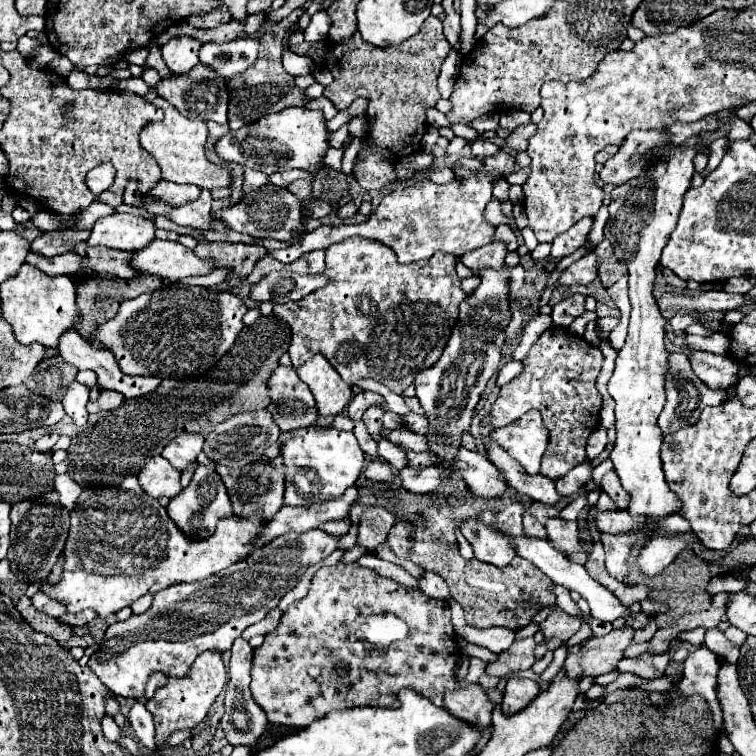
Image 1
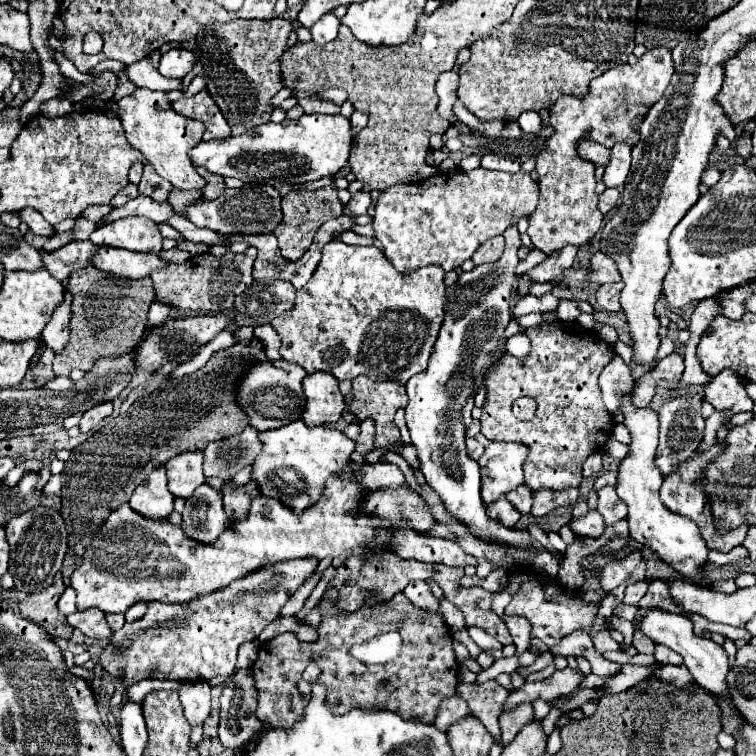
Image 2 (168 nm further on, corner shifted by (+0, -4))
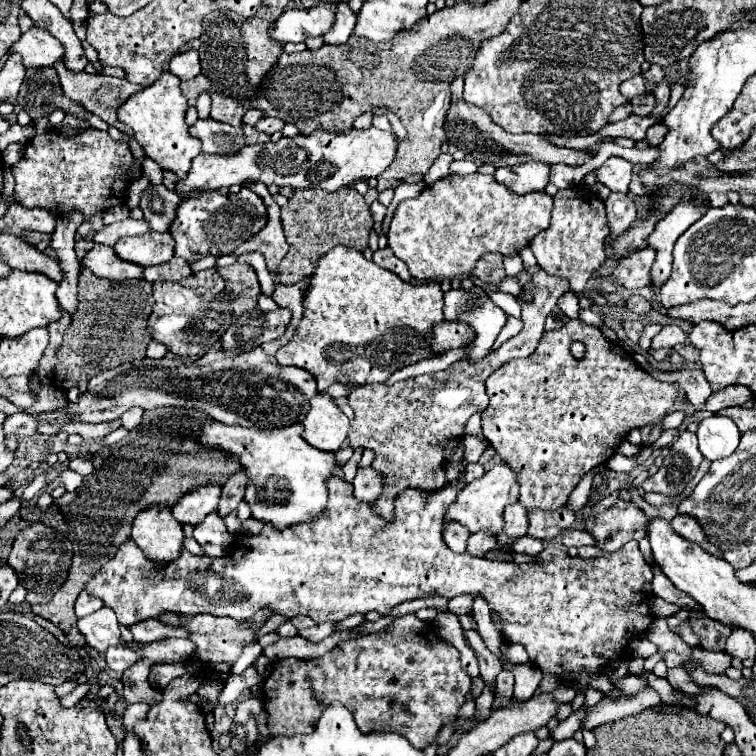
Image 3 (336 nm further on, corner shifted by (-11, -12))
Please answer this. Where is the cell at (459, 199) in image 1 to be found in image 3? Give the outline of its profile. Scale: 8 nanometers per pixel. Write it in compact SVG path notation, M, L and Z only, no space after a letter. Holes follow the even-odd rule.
M449 174L411 200L399 202L389 226L389 248L401 258L415 280L471 276L485 252L517 254L535 234L549 226L553 198L545 192L515 196L489 174Z

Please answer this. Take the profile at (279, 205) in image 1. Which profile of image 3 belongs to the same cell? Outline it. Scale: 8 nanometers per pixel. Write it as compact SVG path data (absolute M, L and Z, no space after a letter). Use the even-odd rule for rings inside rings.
M241 188L237 194L219 194L215 190L205 190L197 198L183 200L175 224L171 226L171 236L175 240L175 256L193 262L197 256L213 254L223 256L231 254L241 240L249 240L267 224L267 208L263 198L251 192L249 188Z

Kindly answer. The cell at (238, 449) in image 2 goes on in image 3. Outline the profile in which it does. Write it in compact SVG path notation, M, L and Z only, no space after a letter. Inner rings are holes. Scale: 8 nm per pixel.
M239 468L233 476L227 478L227 484L221 486L221 500L219 500L217 512L221 516L227 516L229 512L233 512L245 496L245 488L247 488L247 474L243 472L243 468Z

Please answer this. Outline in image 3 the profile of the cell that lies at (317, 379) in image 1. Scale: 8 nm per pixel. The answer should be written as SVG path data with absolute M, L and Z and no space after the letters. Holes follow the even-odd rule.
M315 394L311 398L311 410L303 420L303 438L327 452L335 452L343 446L349 432L349 418L341 412L329 394Z

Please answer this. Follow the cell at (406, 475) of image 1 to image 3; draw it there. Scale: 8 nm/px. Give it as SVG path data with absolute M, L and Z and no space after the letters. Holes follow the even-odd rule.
M367 466L367 468L359 468L357 476L353 478L353 494L357 500L363 502L373 502L379 498L381 490L385 488L383 484L383 476L379 476L379 472L375 472L375 468Z

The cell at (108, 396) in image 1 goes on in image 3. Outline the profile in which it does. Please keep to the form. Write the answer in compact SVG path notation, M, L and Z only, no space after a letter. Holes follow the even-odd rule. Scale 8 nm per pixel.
M111 420L103 424L69 424L67 434L79 434L83 440L97 440L121 426L121 420Z

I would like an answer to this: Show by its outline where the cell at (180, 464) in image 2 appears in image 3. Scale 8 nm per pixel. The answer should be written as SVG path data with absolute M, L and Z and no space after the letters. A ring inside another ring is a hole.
M203 484L203 488L197 488L195 492L187 492L187 496L181 496L173 508L175 520L181 524L201 524L203 518L217 508L221 494L219 484Z

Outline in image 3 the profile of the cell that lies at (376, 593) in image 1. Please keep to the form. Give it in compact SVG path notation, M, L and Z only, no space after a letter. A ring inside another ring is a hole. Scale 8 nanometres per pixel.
M407 614L395 618L387 630L341 642L323 658L283 658L273 662L269 674L263 680L263 702L267 710L267 728L275 736L313 732L319 714L331 702L339 700L347 710L353 712L355 724L361 732L397 732L405 736L415 748L425 748L435 742L443 724L457 718L461 704L469 696L469 690L471 678L461 670L459 650L443 642L429 622L419 620L415 614Z

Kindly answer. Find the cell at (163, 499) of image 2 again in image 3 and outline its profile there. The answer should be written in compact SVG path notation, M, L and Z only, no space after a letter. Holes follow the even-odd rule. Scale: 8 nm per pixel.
M145 508L133 520L131 538L151 562L165 564L183 548L183 526L171 516L171 508Z

